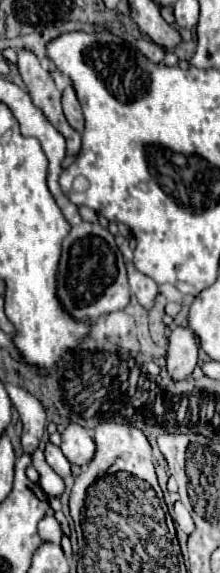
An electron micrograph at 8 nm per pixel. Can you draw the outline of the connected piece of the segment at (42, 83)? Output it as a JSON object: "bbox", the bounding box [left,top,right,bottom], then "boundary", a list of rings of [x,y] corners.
{"bbox":[18,50,80,156],"boundary":[[[18,50],[18,70],[32,96],[34,106],[40,108],[48,122],[66,138],[66,154],[76,156],[80,152],[80,134],[66,122],[62,114],[62,94],[56,88],[52,76],[42,68],[40,60],[28,50]]]}

